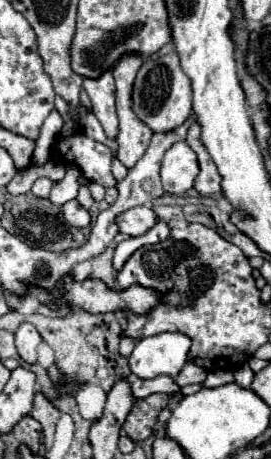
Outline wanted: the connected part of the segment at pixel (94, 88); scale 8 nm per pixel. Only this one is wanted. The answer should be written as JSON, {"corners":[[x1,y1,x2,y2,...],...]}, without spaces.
{"corners":[[103,73,99,81,83,81,83,89,87,91,91,105,93,105,93,115,99,119,103,125,103,131,109,139,117,137,117,127,119,119,115,113,115,83,111,73]]}

